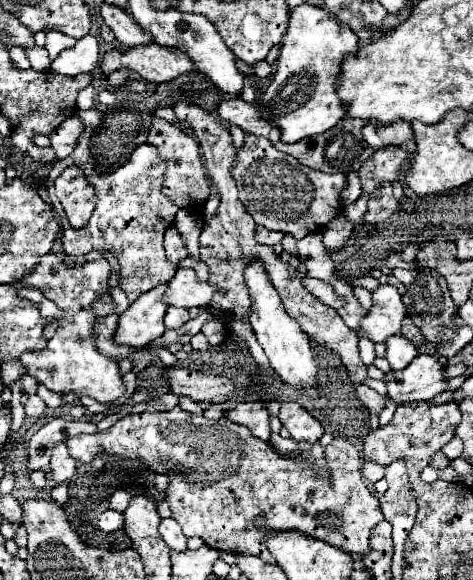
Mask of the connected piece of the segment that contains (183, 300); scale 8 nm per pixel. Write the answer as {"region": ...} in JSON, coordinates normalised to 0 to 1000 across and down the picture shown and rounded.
{"region":[[[378,462],[357,483],[345,521],[378,531],[433,531],[455,507],[455,490],[425,486],[404,462]]]}

